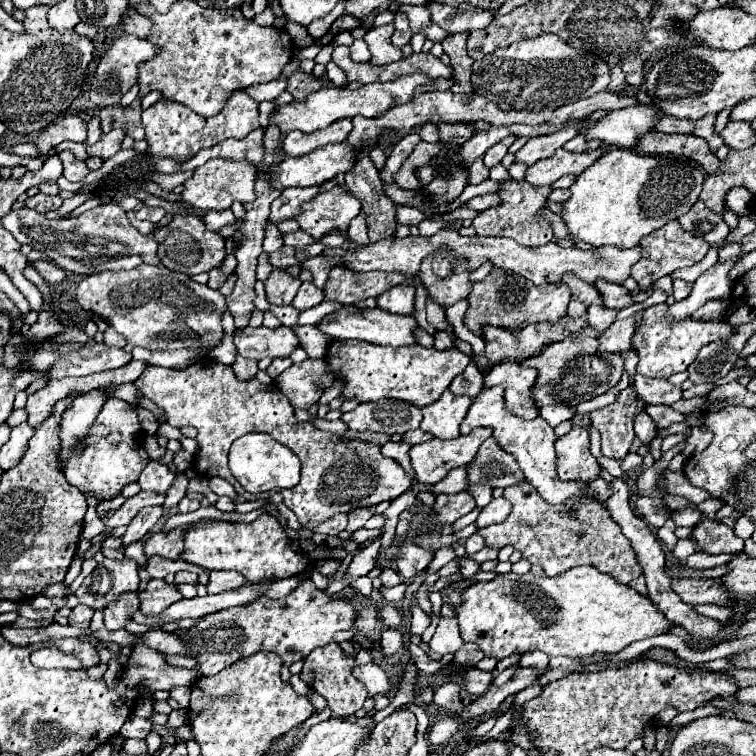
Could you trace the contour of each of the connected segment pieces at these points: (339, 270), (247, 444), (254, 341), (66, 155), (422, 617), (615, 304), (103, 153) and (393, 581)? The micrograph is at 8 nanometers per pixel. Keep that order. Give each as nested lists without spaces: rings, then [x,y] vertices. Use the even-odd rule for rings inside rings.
[[[336,266],[330,270],[324,292],[326,300],[356,304],[368,296],[376,298],[404,280],[410,280],[410,276],[400,272],[352,272],[346,266]]]
[[[246,434],[238,438],[228,456],[228,466],[232,476],[242,484],[242,487],[250,493],[260,493],[270,490],[282,490],[292,488],[300,482],[300,460],[298,456],[288,448],[276,442],[268,434]],[[258,460],[258,464],[254,462]]]
[[[246,326],[242,330],[236,330],[234,344],[240,356],[244,358],[288,358],[294,348],[300,346],[298,336],[292,328],[280,326],[276,330],[270,330],[266,326],[252,328]]]
[[[64,150],[60,154],[60,160],[64,164],[64,178],[68,178],[70,182],[80,182],[90,170],[86,166],[86,162],[78,160],[70,150]]]
[[[416,598],[411,599],[411,627],[410,631],[413,634],[421,636],[426,628],[430,625],[430,617],[422,611],[418,606]]]
[[[598,278],[598,280],[594,282],[594,286],[596,286],[596,290],[600,292],[604,306],[608,306],[608,308],[622,310],[622,308],[626,308],[626,306],[632,304],[632,296],[630,296],[628,290],[626,290],[624,286],[620,286],[620,284],[614,284],[614,282],[608,282],[608,280],[604,280],[604,278]]]
[[[112,130],[112,132],[108,132],[108,134],[102,134],[102,138],[100,138],[96,144],[88,146],[88,154],[106,160],[106,158],[114,156],[114,154],[120,150],[120,144],[122,144],[124,136],[126,136],[126,134],[124,134],[122,130]]]
[[[382,568],[380,580],[382,580],[382,586],[398,586],[400,584],[400,574],[394,568]]]

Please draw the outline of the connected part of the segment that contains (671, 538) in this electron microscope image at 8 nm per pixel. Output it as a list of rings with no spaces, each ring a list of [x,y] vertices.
[[[668,519],[662,528],[658,529],[657,536],[661,541],[666,544],[668,550],[672,551],[678,538],[674,534],[674,530],[676,529],[676,525],[671,519]]]

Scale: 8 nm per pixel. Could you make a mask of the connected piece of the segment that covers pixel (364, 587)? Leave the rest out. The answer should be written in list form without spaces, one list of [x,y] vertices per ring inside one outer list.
[[[362,576],[362,578],[358,578],[358,580],[354,580],[352,584],[350,584],[354,590],[358,590],[362,596],[366,596],[366,598],[370,598],[370,593],[372,592],[372,580],[368,578],[368,576]]]

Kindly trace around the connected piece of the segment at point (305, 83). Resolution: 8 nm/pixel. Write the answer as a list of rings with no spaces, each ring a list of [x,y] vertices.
[[[300,68],[288,76],[288,92],[294,96],[294,100],[304,102],[310,92],[318,92],[326,86],[322,78],[316,78],[314,74],[304,74]]]

